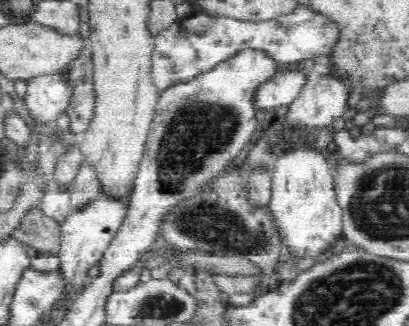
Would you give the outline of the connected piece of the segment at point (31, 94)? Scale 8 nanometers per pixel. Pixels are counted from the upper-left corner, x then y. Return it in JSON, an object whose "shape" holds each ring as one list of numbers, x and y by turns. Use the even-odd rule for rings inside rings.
{"shape":[[61,72,40,75,26,80,25,105,37,125,54,126,58,117,66,113,70,103,71,86]]}

